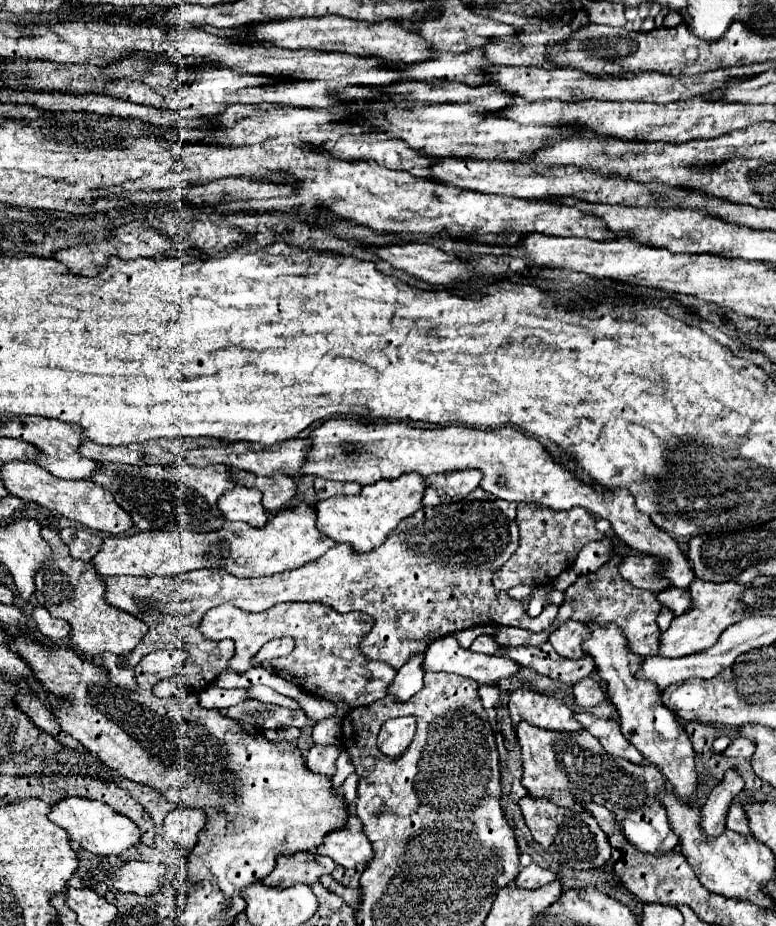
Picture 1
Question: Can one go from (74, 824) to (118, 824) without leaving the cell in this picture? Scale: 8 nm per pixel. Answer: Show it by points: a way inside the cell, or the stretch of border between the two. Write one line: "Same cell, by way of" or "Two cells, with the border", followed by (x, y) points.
Same cell, by way of (96, 828)

